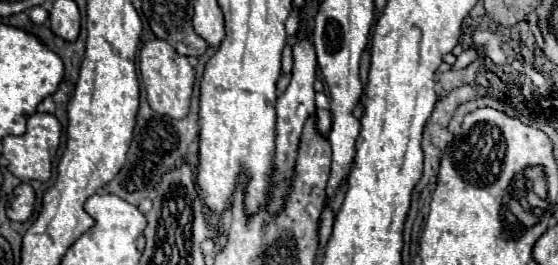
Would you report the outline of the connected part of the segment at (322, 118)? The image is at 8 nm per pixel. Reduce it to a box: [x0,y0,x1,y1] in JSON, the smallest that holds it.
[314,110,332,136]

